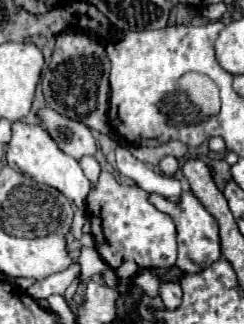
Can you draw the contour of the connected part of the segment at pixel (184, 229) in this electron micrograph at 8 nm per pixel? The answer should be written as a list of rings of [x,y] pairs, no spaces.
[[[182,192],[182,200],[178,204],[172,204],[166,198],[156,196],[156,194],[150,194],[150,200],[158,210],[170,214],[176,222],[176,228],[178,228],[178,260],[176,260],[176,266],[184,274],[202,272],[204,268],[208,268],[210,264],[214,264],[220,258],[218,224],[216,224],[216,220],[212,220],[212,216],[204,210],[204,206],[196,200],[196,196],[192,192]]]

